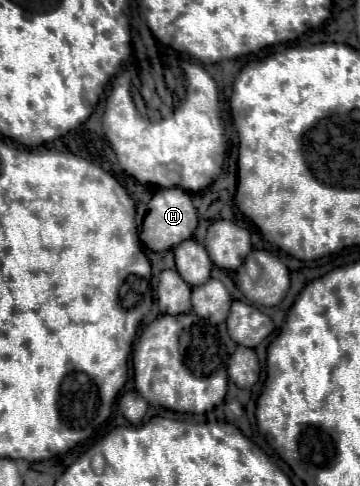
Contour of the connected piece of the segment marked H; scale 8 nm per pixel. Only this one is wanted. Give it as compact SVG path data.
M158 189L153 193L147 204L147 213L144 221L138 227L138 235L144 247L152 251L168 251L180 245L186 239L192 239L194 229L198 225L196 209L192 205L190 195L184 189Z

